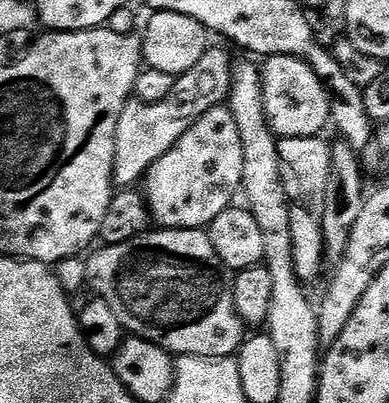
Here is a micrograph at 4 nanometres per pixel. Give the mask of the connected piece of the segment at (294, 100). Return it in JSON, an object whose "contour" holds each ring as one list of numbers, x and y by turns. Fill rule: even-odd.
{"contour":[[268,56,262,61,261,71,263,74,263,102,265,104,265,114,267,121,271,124,271,129,275,132,276,137,279,138,293,138,294,140,308,140,311,136,318,136,324,130,323,127,328,127,331,118,331,101,327,95,327,89,324,88,323,83,317,78,317,74,313,74,313,70,303,60,297,59,295,56]]}

